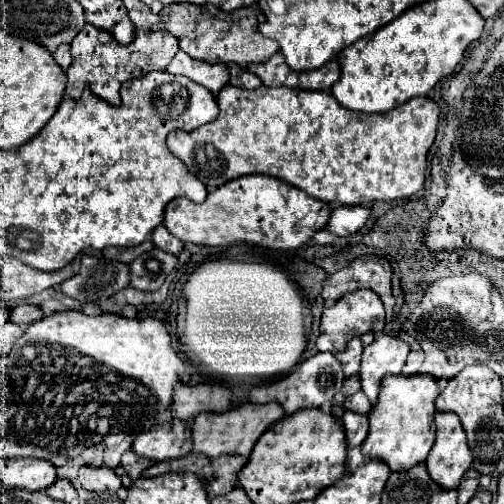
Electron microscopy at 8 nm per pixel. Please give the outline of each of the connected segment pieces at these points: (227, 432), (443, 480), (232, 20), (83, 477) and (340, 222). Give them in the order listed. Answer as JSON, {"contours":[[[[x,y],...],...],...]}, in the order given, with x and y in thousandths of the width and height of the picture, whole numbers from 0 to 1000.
{"contours":[[[[486,800],[474,812],[450,819],[395,819],[379,839],[379,867],[383,867],[383,895],[407,907],[435,907],[435,903],[482,903],[494,907],[506,875],[538,847],[538,839],[562,831],[565,819],[550,800],[502,804]]],[[[863,819],[867,871],[843,911],[847,935],[879,970],[907,970],[923,935],[935,927],[935,899],[927,887],[927,867],[907,835],[903,819]]],[[[347,6],[323,18],[331,42],[323,42],[323,58],[343,65],[355,77],[355,97],[367,101],[375,113],[407,125],[470,125],[490,133],[494,125],[526,121],[542,105],[554,101],[550,81],[530,77],[514,65],[514,46],[526,42],[522,26],[502,22],[502,14],[482,14],[462,26],[446,26],[427,10],[375,10],[375,6]]],[[[165,927],[157,935],[157,958],[173,974],[216,974],[224,982],[244,966],[240,946],[224,931],[208,931],[208,927],[200,931]]],[[[665,411],[657,419],[657,431],[649,438],[649,458],[669,466],[669,470],[685,470],[704,462],[708,454],[716,454],[724,446],[732,431],[732,415],[728,411]]]]}

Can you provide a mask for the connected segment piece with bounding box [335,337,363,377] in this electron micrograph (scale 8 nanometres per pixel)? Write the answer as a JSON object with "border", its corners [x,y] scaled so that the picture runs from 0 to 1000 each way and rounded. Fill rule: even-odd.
{"border":[[[700,669],[700,677],[692,677],[688,692],[665,704],[665,708],[677,716],[677,724],[681,724],[681,740],[685,740],[685,748],[696,748],[696,744],[704,744],[704,740],[712,736],[716,700],[720,700],[716,673],[712,673],[712,669]]]}

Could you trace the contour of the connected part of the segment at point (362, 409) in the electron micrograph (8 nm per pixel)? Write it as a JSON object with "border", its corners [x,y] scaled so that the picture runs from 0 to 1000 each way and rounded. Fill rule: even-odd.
{"border":[[[708,776],[704,784],[696,784],[696,788],[688,788],[688,792],[685,792],[685,812],[700,815],[700,819],[728,823],[728,819],[736,815],[736,800],[732,800],[732,792],[724,788],[724,780]]]}

